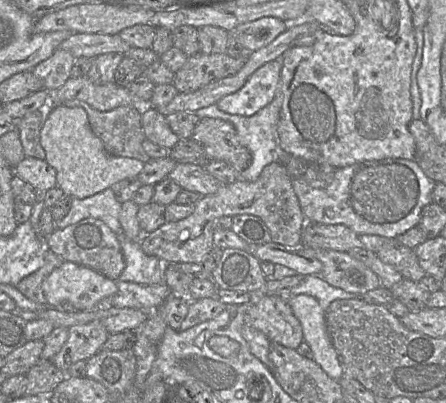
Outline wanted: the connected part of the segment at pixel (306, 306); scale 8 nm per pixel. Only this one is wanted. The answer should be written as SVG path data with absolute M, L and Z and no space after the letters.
M300 294L290 296L288 303L301 324L303 341L310 346L312 359L329 377L339 381L343 376L343 370L327 331L325 311L318 300L311 295Z

